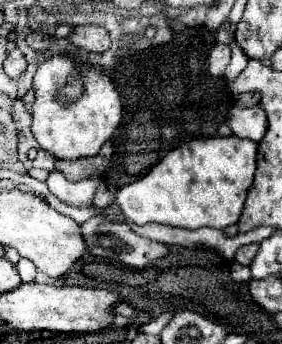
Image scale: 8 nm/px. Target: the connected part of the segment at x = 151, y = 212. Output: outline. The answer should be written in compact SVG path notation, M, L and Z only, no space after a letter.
M236 136L192 140L170 150L146 176L116 194L124 216L136 224L168 224L178 228L226 228L238 222L256 172L258 144Z

